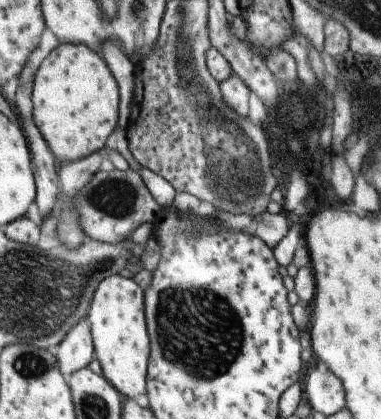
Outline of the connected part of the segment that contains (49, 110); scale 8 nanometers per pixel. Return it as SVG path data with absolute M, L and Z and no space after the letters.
M61 42L42 60L34 78L33 120L57 160L76 161L107 144L119 122L119 84L90 46Z

